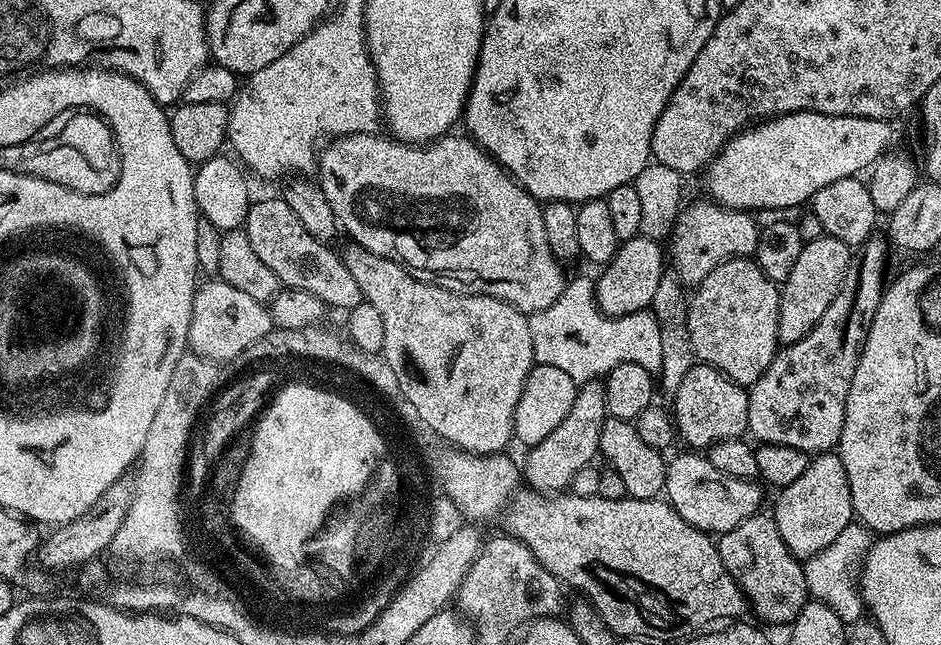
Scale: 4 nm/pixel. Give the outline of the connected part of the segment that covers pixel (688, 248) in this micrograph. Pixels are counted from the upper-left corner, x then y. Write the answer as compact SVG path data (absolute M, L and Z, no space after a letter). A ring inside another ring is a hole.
M711 198L685 203L672 228L670 243L670 264L684 286L701 284L722 262L737 258L748 258L755 253L760 237L761 225L750 212L738 212Z

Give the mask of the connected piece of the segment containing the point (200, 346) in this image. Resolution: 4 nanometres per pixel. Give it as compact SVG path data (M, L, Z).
M208 278L194 294L188 348L191 355L201 356L204 360L232 360L235 356L243 357L248 347L264 338L273 328L271 311L263 303L238 290L238 286L230 286L225 280Z

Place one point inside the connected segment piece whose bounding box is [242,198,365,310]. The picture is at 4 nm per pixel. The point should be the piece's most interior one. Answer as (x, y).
(299, 260)

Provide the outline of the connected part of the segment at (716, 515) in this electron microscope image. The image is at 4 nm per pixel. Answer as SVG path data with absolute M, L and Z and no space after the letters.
M684 450L681 456L674 457L668 464L663 495L672 509L690 522L690 526L709 534L723 534L761 511L759 487L761 485L755 479L743 480L722 474L722 470L710 463L707 455Z

